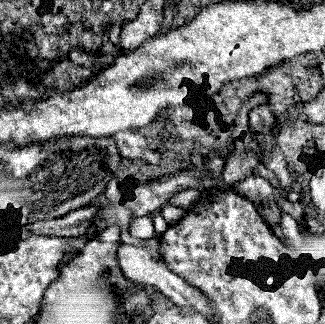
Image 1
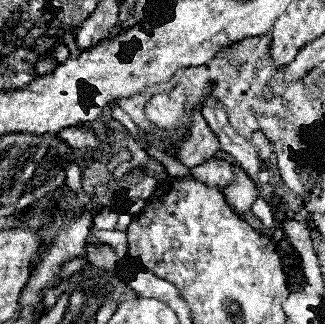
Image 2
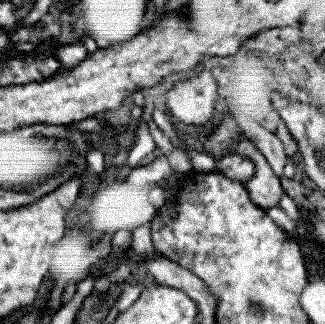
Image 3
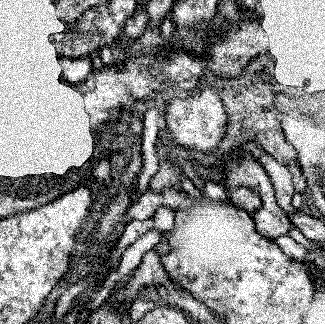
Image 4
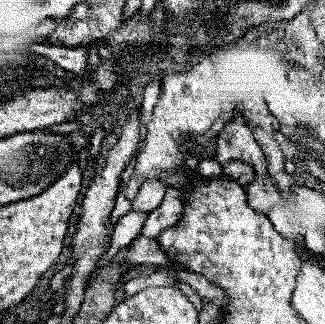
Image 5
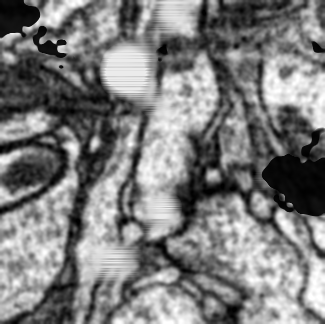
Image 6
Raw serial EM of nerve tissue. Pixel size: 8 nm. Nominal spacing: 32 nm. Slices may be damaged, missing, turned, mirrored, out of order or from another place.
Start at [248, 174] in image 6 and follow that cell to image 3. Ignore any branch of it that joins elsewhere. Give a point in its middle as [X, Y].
[239, 168]

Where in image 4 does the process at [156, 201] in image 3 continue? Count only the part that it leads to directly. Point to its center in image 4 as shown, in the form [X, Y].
[164, 219]

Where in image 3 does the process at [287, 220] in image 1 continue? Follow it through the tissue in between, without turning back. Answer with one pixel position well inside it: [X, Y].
[287, 203]

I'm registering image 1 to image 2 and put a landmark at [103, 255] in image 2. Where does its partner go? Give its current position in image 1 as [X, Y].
[138, 262]

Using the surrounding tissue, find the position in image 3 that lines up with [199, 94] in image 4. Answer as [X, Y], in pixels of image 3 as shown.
[196, 71]

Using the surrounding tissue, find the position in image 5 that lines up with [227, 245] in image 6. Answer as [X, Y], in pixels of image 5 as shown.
[224, 241]

